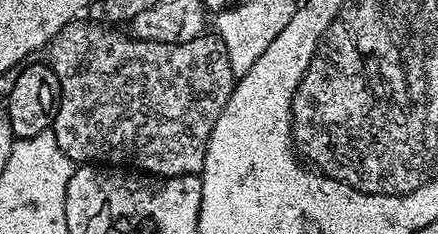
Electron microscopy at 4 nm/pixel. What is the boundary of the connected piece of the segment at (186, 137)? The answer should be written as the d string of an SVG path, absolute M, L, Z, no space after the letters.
M100 21L80 22L65 23L63 29L56 32L56 36L53 37L46 51L49 55L47 58L50 60L50 66L54 69L60 86L60 104L56 107L56 117L52 121L50 130L55 133L62 153L66 153L66 157L76 165L123 165L125 168L135 169L145 175L162 179L173 179L179 175L199 175L204 169L206 145L210 141L210 133L226 101L231 97L234 86L234 76L230 69L228 54L219 39L215 34L205 33L181 43L151 43L128 33L123 35L120 32L123 30L113 29Z

